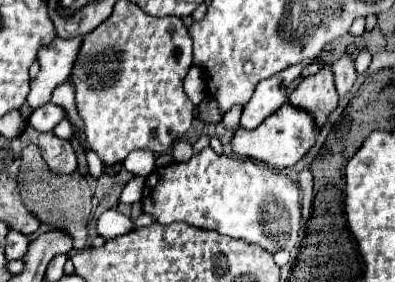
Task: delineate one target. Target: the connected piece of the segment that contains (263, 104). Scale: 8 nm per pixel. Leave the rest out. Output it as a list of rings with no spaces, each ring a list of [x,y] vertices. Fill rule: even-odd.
[[[318,58],[314,60],[304,60],[298,65],[294,65],[294,67],[290,67],[290,69],[286,69],[286,71],[282,71],[282,73],[278,73],[278,75],[274,75],[274,77],[270,77],[270,79],[264,79],[264,81],[260,81],[260,85],[256,85],[256,91],[254,91],[254,95],[252,95],[252,99],[248,101],[248,105],[244,107],[244,111],[242,111],[242,117],[240,117],[240,127],[242,129],[256,129],[268,115],[272,115],[276,109],[280,109],[280,105],[284,105],[286,103],[286,87],[300,75],[300,71],[313,62],[315,62]]]

